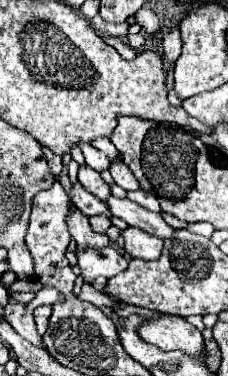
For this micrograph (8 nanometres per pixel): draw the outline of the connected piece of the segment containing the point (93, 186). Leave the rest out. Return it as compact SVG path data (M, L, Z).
M82 164L80 170L78 170L78 182L80 182L90 194L94 194L98 200L110 198L110 186L102 180L102 176L100 176L96 170L92 170L92 168L86 166L86 164Z

